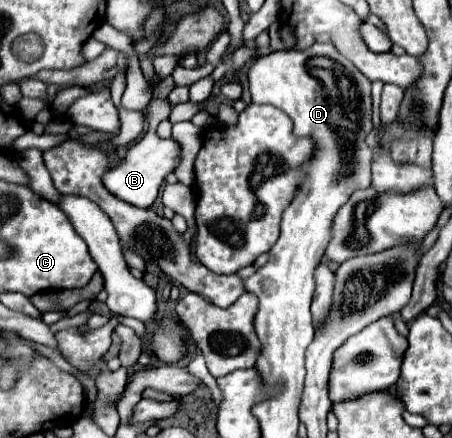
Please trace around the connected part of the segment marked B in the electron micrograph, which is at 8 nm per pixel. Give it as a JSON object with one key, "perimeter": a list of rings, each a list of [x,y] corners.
{"perimeter":[[[146,132],[142,136],[142,140],[138,140],[134,146],[128,148],[126,158],[120,160],[116,166],[112,166],[102,176],[102,184],[116,198],[120,198],[132,206],[138,206],[138,208],[148,208],[156,200],[164,178],[176,168],[178,156],[180,156],[180,150],[178,150],[176,142],[172,142],[170,138],[162,140],[156,136],[156,132]]]}

